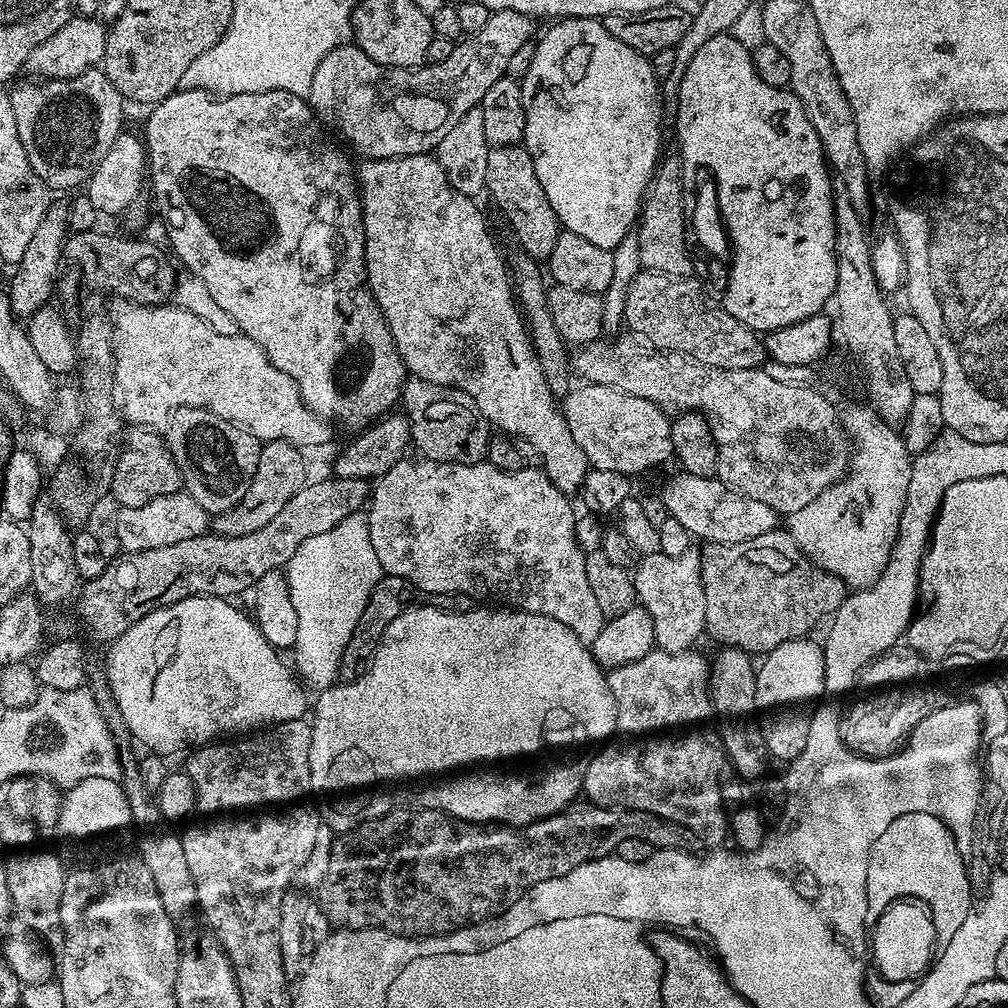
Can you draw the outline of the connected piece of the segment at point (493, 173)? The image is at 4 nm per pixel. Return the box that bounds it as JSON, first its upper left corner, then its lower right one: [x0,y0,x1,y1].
[484,144,562,262]

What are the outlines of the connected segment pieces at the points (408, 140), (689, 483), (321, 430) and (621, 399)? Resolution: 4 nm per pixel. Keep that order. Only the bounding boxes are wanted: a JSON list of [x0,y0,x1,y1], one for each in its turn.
[[306,10,533,160],[662,470,778,546],[111,298,333,450],[562,382,673,474]]

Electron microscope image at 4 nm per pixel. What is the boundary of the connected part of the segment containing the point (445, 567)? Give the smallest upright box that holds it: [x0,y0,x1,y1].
[366,458,606,646]

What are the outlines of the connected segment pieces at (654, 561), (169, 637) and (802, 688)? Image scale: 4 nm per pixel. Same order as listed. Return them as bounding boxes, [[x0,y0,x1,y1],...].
[[631,550,706,652],[102,596,310,758],[756,638,824,709]]

